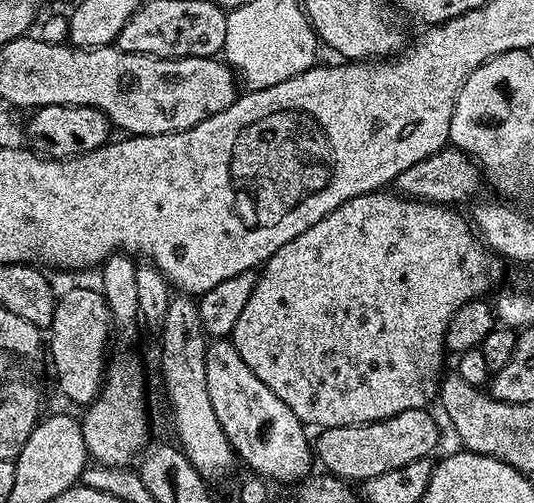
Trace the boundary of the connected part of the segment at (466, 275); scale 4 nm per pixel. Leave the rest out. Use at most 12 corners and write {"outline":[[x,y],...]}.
{"outline":[[382,188],[260,267],[231,341],[306,427],[432,407],[502,259]]}

